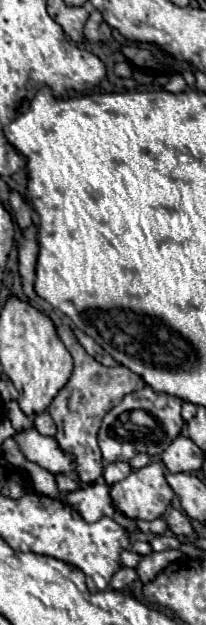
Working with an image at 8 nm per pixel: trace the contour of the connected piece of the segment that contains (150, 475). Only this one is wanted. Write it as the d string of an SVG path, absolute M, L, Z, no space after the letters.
M150 463L142 469L134 469L128 479L114 483L110 497L118 513L130 519L154 521L168 511L174 491L166 483L162 465Z

